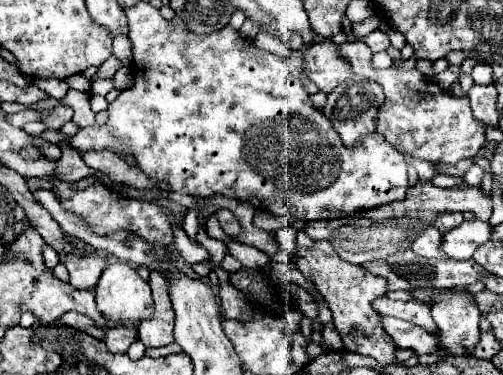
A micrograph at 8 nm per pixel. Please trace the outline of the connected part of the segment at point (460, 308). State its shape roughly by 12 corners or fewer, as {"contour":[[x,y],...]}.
{"contour":[[432,288],[432,318],[450,356],[478,342],[466,288]]}

